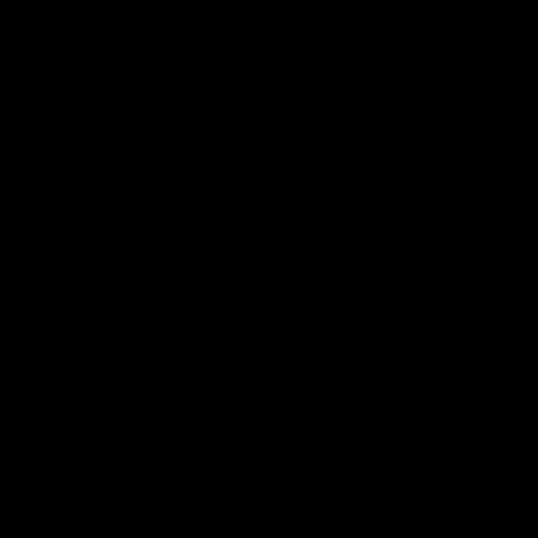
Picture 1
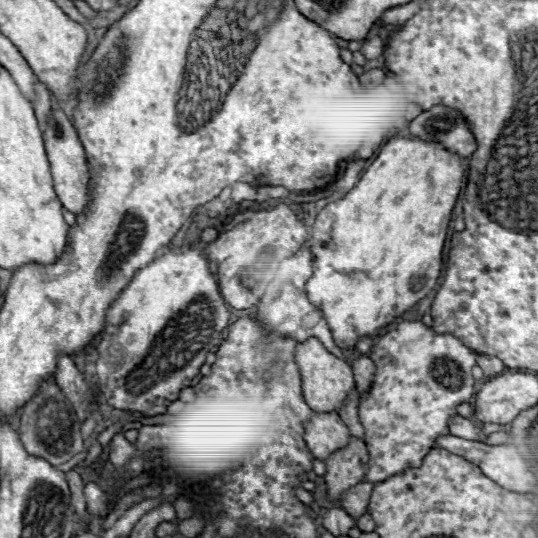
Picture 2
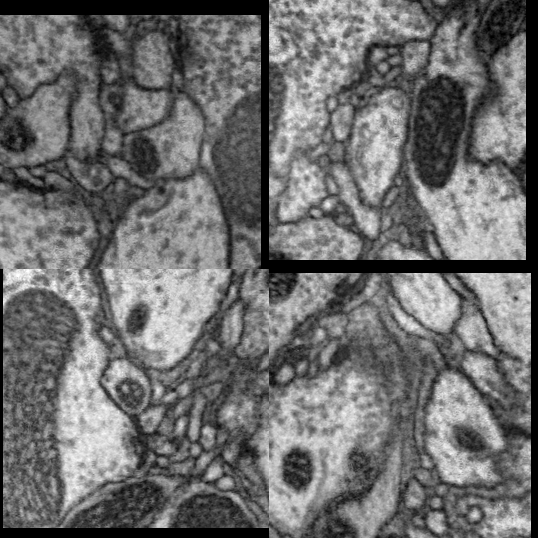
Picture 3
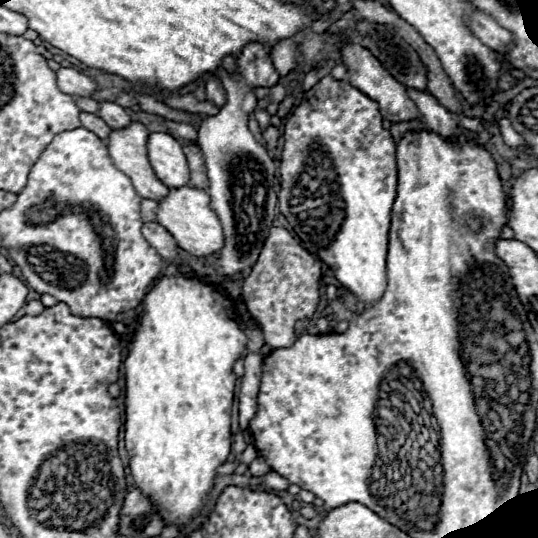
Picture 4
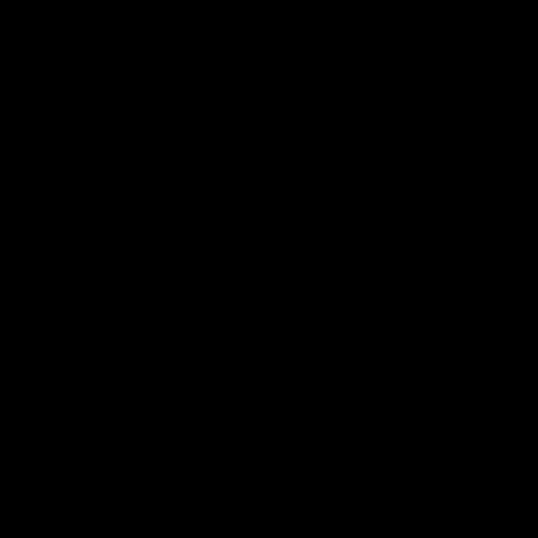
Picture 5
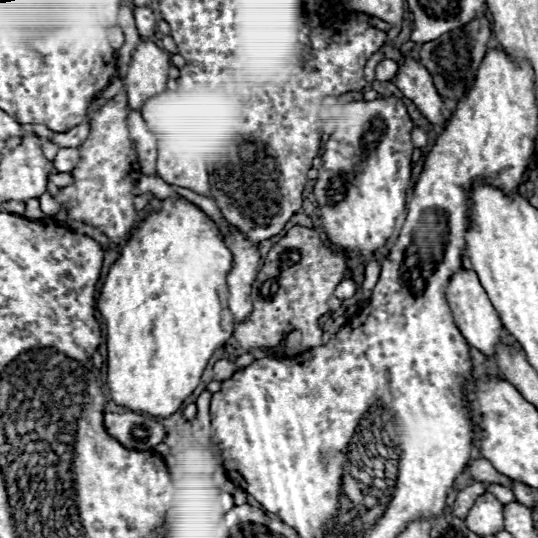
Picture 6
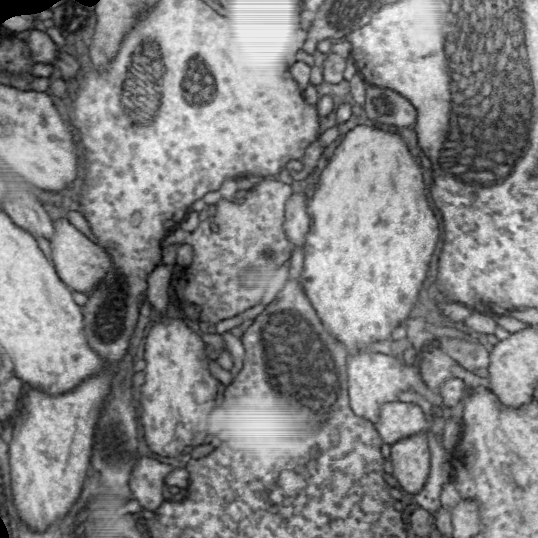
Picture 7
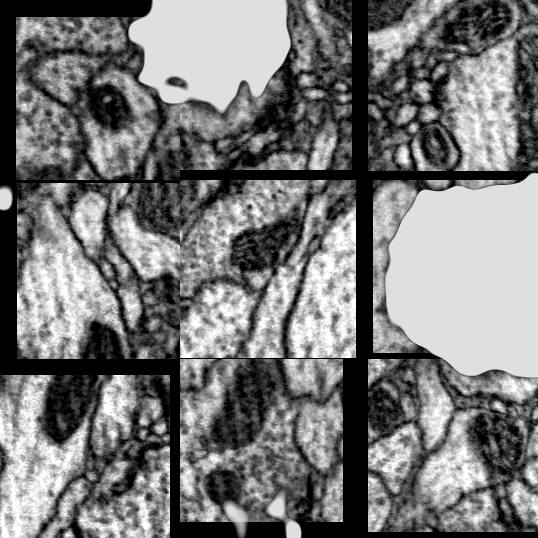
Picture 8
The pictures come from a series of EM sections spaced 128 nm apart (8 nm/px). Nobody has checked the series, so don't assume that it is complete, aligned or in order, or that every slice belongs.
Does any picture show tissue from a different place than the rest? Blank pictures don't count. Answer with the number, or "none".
none

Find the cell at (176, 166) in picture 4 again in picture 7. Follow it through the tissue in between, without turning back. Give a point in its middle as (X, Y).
(398, 419)

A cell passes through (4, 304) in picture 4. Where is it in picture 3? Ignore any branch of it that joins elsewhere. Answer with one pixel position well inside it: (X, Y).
(41, 119)

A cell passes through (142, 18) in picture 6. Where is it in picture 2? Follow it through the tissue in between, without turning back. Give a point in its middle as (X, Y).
(336, 520)

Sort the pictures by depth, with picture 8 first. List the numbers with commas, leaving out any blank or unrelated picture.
8, 3, 7, 6, 2, 4

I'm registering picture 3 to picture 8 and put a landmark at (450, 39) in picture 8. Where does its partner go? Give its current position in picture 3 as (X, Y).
(124, 497)

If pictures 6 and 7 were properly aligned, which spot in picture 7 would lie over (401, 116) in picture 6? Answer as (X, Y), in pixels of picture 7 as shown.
(150, 432)

